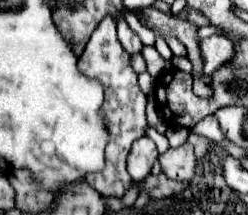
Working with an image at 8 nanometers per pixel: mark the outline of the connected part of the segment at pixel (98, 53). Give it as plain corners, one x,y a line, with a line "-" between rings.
106,17
100,21
100,25
94,29
90,41
86,43
84,53
78,59
80,71
84,75
100,79
106,91
106,101
104,101
104,115
110,131
110,141
106,145
106,169
102,173
88,175
86,181
92,185
96,191
100,191
104,197
122,197
126,189
132,185
132,177
126,171
126,157
130,153
130,147
136,139
144,137
148,121
146,121
146,95
142,93
138,85
138,73
130,65
130,53
124,51
116,37
116,21
112,17

